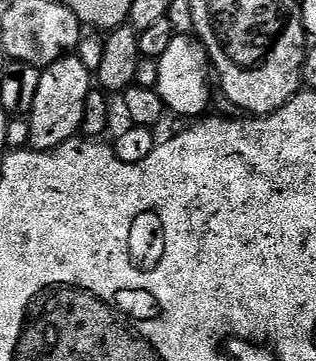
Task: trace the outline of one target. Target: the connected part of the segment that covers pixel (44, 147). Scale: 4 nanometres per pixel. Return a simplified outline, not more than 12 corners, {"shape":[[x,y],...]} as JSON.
{"shape":[[77,54],[43,68],[27,113],[34,152],[81,132],[90,65]]}

